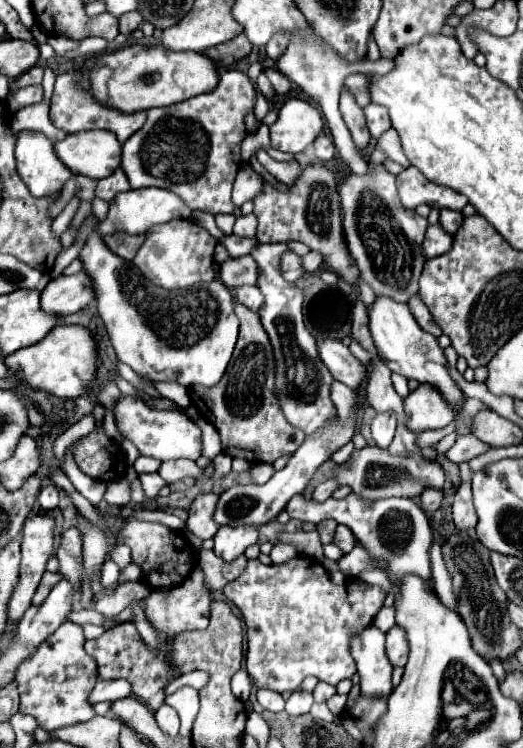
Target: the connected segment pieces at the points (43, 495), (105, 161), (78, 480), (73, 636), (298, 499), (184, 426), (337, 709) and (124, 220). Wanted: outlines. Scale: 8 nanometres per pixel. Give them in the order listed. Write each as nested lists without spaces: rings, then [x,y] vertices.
[[[47,485],[41,489],[39,493],[39,505],[43,507],[43,511],[49,511],[49,509],[55,509],[59,503],[59,493],[57,493],[57,487],[55,485]]]
[[[85,131],[55,143],[55,153],[73,173],[105,179],[121,167],[121,147],[111,131]]]
[[[67,451],[65,463],[63,463],[63,471],[65,471],[67,477],[71,479],[73,487],[75,487],[83,497],[87,497],[91,503],[99,503],[99,501],[103,499],[105,483],[95,481],[95,479],[89,479],[85,473],[81,473],[79,467],[75,465],[75,461],[71,459],[71,453],[69,453],[69,451]]]
[[[63,623],[47,641],[37,649],[37,653],[23,661],[17,671],[17,685],[21,695],[19,713],[33,715],[47,732],[85,723],[95,717],[95,709],[87,703],[87,695],[95,687],[99,673],[95,661],[83,649],[85,637],[81,625]]]
[[[349,493],[345,499],[327,499],[325,503],[315,503],[315,501],[305,501],[303,495],[295,495],[285,511],[289,517],[299,519],[299,521],[309,521],[309,523],[321,523],[325,519],[335,519],[337,523],[347,525],[357,541],[367,547],[369,555],[383,563],[391,587],[397,591],[403,583],[405,575],[419,575],[429,591],[435,589],[433,575],[431,575],[431,559],[429,559],[429,549],[433,545],[433,529],[429,525],[429,519],[421,507],[415,505],[411,499],[363,499],[361,495]]]
[[[121,395],[121,399],[115,405],[115,417],[121,435],[133,441],[133,445],[139,449],[141,455],[155,457],[159,461],[179,459],[179,457],[195,461],[201,457],[201,429],[181,411],[149,409],[141,401],[141,397]]]
[[[335,693],[335,695],[327,701],[327,707],[331,709],[331,713],[333,713],[335,717],[339,717],[339,715],[343,713],[343,709],[345,709],[345,703],[347,703],[347,695]]]
[[[145,187],[145,189],[131,189],[127,193],[119,193],[115,197],[115,201],[109,207],[109,215],[103,223],[99,223],[97,231],[101,235],[111,235],[115,231],[125,231],[129,235],[141,235],[145,233],[149,227],[159,225],[159,223],[167,223],[171,219],[187,219],[191,215],[191,209],[183,203],[183,199],[179,199],[179,195],[175,195],[173,191],[167,189],[159,189],[159,187]]]

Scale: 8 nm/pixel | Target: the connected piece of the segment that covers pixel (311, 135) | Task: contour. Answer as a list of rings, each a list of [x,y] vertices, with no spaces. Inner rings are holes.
[[[287,99],[279,111],[279,119],[269,127],[271,145],[285,153],[303,153],[325,131],[321,111],[303,99]]]

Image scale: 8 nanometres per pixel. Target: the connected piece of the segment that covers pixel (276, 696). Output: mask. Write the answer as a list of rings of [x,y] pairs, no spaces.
[[[259,689],[257,691],[257,701],[263,709],[273,711],[273,713],[283,711],[283,707],[285,707],[285,697],[277,691],[271,691],[271,689]]]

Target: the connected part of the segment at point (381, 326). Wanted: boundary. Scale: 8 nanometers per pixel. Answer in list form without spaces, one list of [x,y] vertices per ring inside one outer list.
[[[375,297],[375,301],[369,307],[369,331],[371,331],[371,337],[379,351],[379,357],[383,359],[383,363],[387,363],[387,367],[393,373],[399,373],[407,379],[417,379],[419,383],[429,383],[429,385],[437,387],[443,393],[443,397],[449,403],[453,403],[457,415],[461,413],[461,405],[463,405],[465,397],[457,389],[455,381],[451,379],[451,375],[447,371],[447,361],[443,357],[443,349],[437,345],[435,337],[425,333],[417,325],[407,303],[397,303],[391,297]]]

